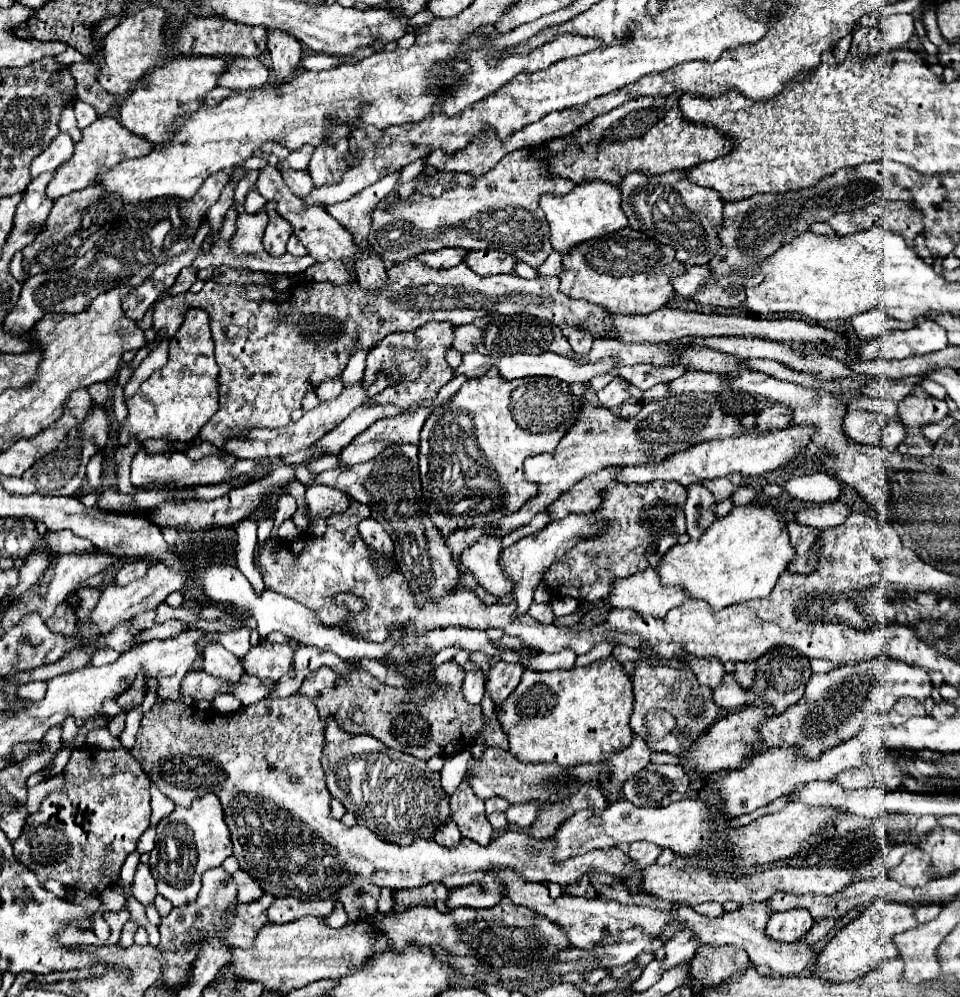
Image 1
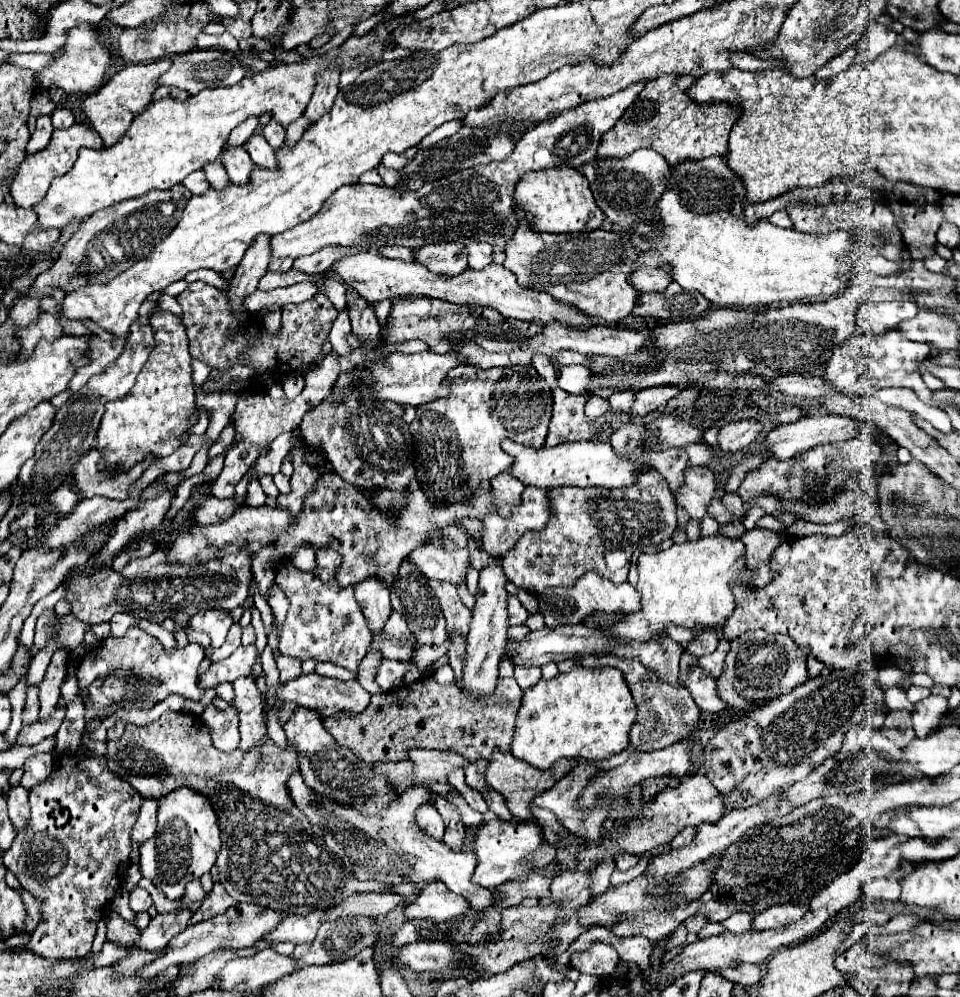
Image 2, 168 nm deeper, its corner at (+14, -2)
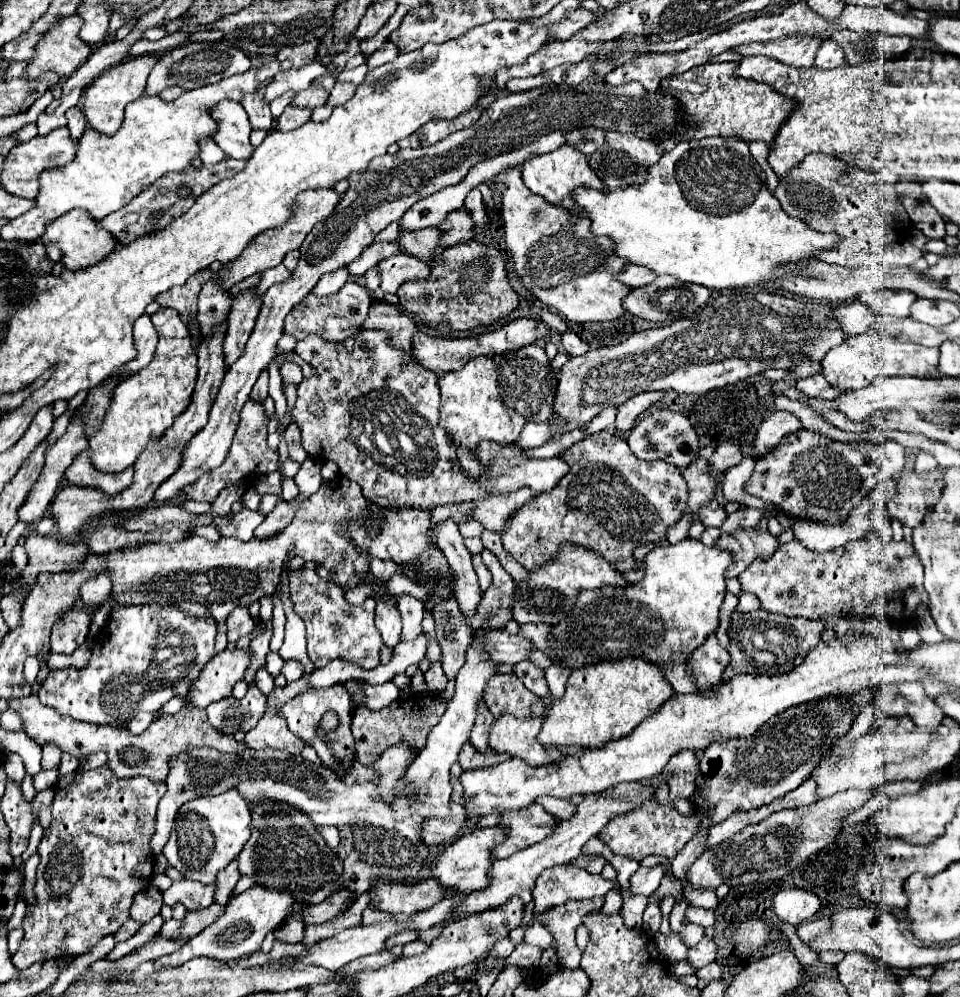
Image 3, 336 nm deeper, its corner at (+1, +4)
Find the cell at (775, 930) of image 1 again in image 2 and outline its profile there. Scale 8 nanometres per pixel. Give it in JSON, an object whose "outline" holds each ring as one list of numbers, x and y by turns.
{"outline":[[774,904,768,906,764,912,756,914,752,928,754,930,768,930,768,928,784,928,796,920,800,920,808,912,804,904]]}

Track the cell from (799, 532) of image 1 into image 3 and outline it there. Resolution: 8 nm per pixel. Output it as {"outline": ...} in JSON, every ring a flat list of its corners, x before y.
{"outline":[[747,528,737,530,735,534,721,534,717,546,733,552,733,564,727,570,727,578,735,578,757,558,769,560,771,552,779,548,779,540,769,530]]}

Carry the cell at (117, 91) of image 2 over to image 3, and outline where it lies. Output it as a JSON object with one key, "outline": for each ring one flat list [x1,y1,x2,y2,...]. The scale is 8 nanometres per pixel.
{"outline":[[151,54,131,58,115,68,109,68,107,72,103,72,103,76,99,76,93,84,89,84,83,96,83,114,89,120,91,128,95,128,101,134,113,136,119,130,119,124,123,124,125,106,131,100,137,100,143,96,145,86,147,86,147,76,157,62,159,62,159,56,151,56]]}

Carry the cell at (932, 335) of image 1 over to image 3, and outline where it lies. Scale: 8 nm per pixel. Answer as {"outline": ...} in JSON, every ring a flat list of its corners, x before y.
{"outline":[[877,330,851,336,847,338,839,348,833,348,827,352,825,360,821,362,823,376,829,384,841,388,841,390,859,390,867,388,877,376,888,374,923,376,929,372,935,372,939,368,939,350,937,348,925,348,913,342,901,342,899,338,885,336]]}

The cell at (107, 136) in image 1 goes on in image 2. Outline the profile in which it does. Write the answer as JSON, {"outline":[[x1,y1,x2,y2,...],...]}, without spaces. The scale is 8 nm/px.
{"outline":[[74,124,66,130,54,130,50,144,36,152,36,154,28,154,20,164,18,164,18,172,16,176,10,180,10,198,16,206,22,208,32,208,36,202,40,202,46,196,46,190,50,188,50,182,56,176,66,174,74,162,76,162,76,154,82,146,104,146,102,140,98,138,98,134,94,134,94,130,90,130,88,126,82,124]]}

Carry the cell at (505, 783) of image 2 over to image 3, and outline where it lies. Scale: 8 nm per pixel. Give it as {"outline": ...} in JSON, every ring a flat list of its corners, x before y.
{"outline":[[505,714,497,718,495,726,489,732,489,744,499,754,509,754,521,758,529,766,543,766,549,762,558,763,565,757,558,748,543,748,537,742,543,718,515,718]]}

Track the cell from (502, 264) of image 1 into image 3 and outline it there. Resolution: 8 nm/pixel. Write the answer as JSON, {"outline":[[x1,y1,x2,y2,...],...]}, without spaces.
{"outline":[[429,226,429,228,421,228,421,230,401,234,399,242,401,242,405,254,417,256,425,262,431,262,439,250,439,232,443,232,443,230]]}

